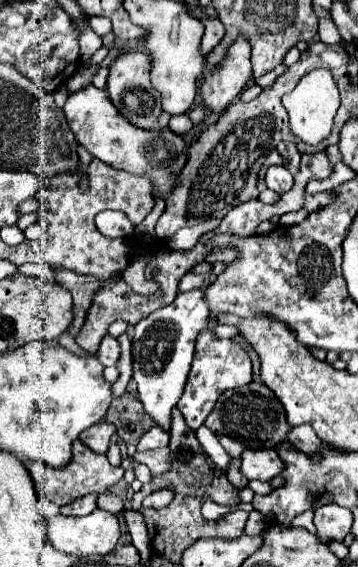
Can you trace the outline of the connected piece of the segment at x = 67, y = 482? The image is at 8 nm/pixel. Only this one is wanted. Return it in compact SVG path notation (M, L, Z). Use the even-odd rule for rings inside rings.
M79 439L75 441L75 445L71 447L71 461L63 467L63 469L51 469L49 465L43 465L41 461L29 461L25 463L27 471L31 473L31 479L35 479L35 493L37 495L45 495L49 501L61 505L67 505L87 493L103 493L107 491L111 485L115 485L121 477L123 477L123 469L121 467L113 467L105 455L97 455L93 453L89 447L85 447Z

